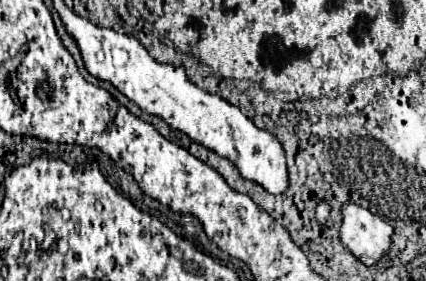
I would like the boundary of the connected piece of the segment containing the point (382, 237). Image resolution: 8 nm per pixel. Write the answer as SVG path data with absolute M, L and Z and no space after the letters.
M356 203L342 205L340 241L364 265L374 265L388 249L394 229L378 215Z

